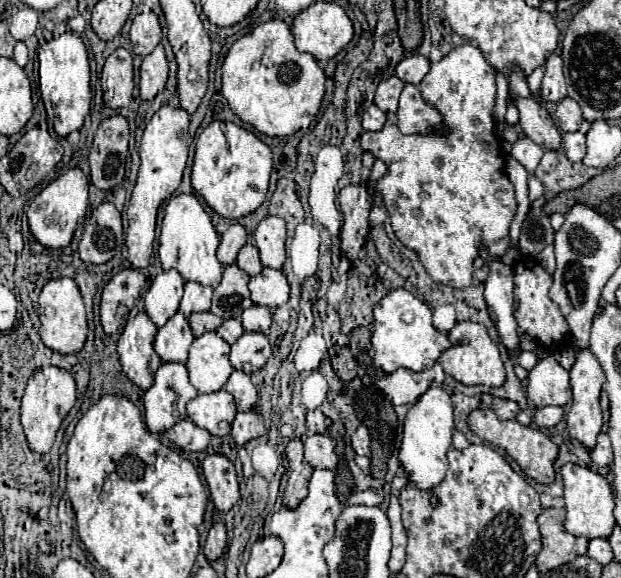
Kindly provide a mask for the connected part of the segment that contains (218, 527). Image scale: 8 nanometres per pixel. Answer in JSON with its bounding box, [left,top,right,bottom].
[203,521,227,561]

